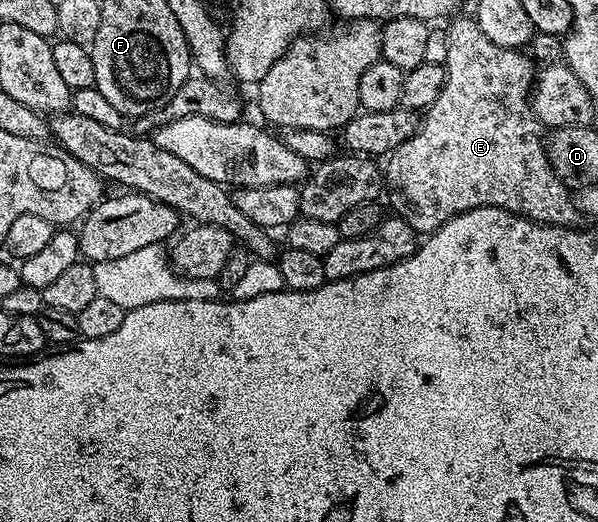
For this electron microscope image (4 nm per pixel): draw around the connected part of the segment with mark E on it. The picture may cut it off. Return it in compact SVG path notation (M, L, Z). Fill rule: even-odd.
M473 17L457 19L455 18L449 24L451 27L447 26L445 28L446 40L448 41L448 57L444 64L446 76L436 101L432 101L432 105L427 107L421 116L418 132L412 137L408 137L408 141L404 141L404 145L400 145L397 149L390 152L385 160L385 163L387 162L386 167L384 163L384 187L387 192L390 190L390 203L398 210L395 211L397 218L408 221L408 225L412 225L414 232L422 237L430 235L436 229L440 229L452 217L477 207L499 207L505 211L523 215L524 218L530 219L534 223L547 223L553 227L575 226L579 222L577 219L580 218L580 212L575 203L575 196L572 194L571 188L567 187L560 177L556 177L556 173L546 156L544 128L535 119L534 111L530 108L530 93L536 74L535 60L521 50L512 47L501 47L492 41L488 41L488 37L484 37L484 33L478 27L477 19Z

